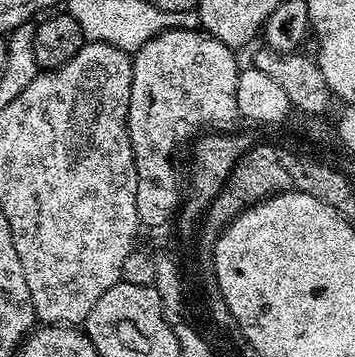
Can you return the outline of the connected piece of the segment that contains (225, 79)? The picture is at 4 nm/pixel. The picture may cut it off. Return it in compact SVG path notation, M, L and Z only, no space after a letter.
M200 28L194 29L165 29L162 33L151 38L141 49L132 54L133 59L133 78L131 79L131 99L129 100L129 110L127 111L127 123L129 128L129 138L131 139L131 147L135 155L135 171L137 172L137 190L135 191L135 205L139 211L139 219L142 226L160 230L162 227L168 226L172 216L177 215L183 200L183 169L177 166L177 156L181 153L181 148L188 146L202 131L213 130L221 131L229 125L233 120L238 120L237 100L235 99L235 91L237 90L237 74L239 72L239 64L237 65L238 54L234 50L227 48L223 43L219 43L219 39L206 35Z

